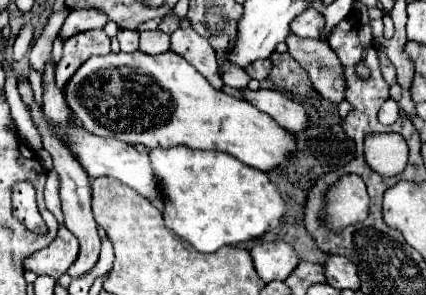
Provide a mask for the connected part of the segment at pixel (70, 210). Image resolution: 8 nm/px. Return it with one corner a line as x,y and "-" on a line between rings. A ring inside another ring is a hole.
21,82
19,84
19,94
23,98
23,102
27,104
27,108
31,110
31,116
35,120
35,126
39,128
41,132
41,138
43,138
43,146
45,150
51,154
53,158
53,170
59,174
61,178
61,202
63,202
63,214
65,214
65,226
77,236
77,240
81,242
81,250
79,250
79,258
75,260
75,264
67,270
71,278
79,278
79,276
85,276
95,264
97,264
97,258
99,258
99,244
101,244
101,238
97,234
97,224
93,220
93,212
91,212
91,180
87,176
87,172
83,170
83,166
71,156
69,148
65,148
61,142
57,142
55,136
51,136
51,130
43,118
43,110
41,106
33,100
33,92
31,92
31,86
29,82

